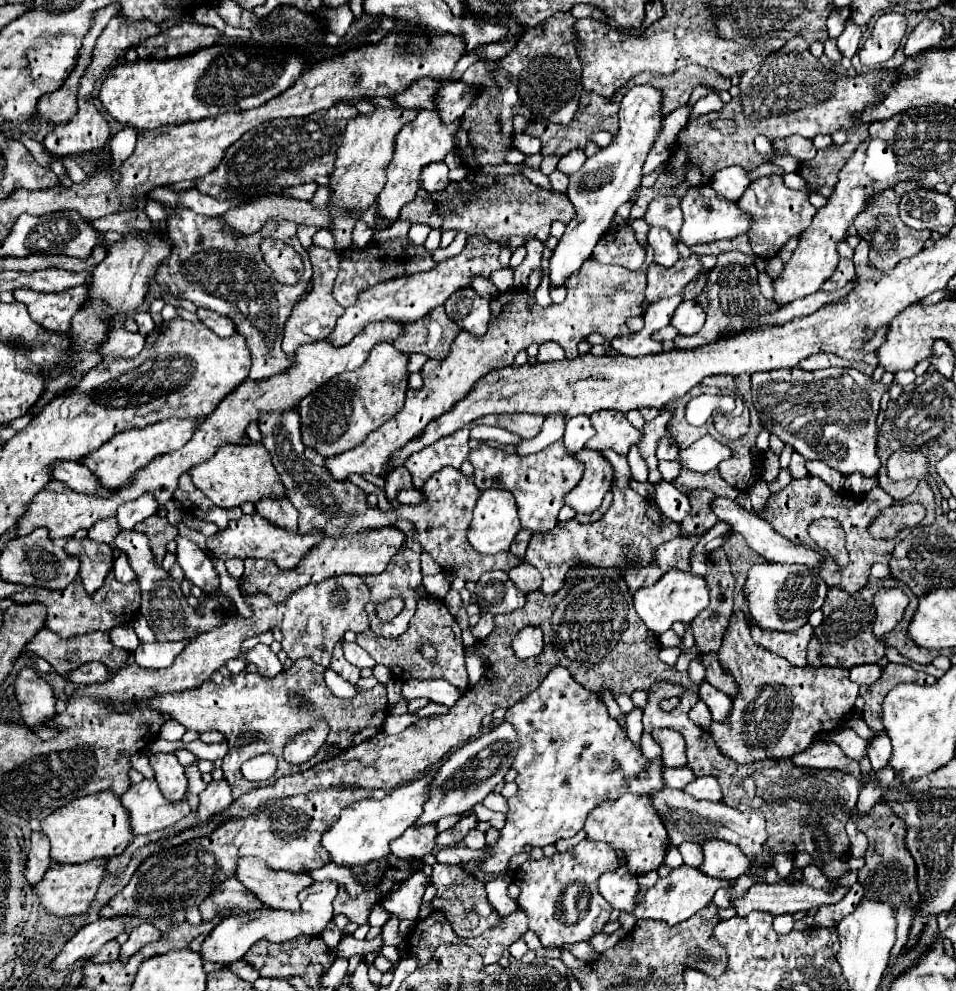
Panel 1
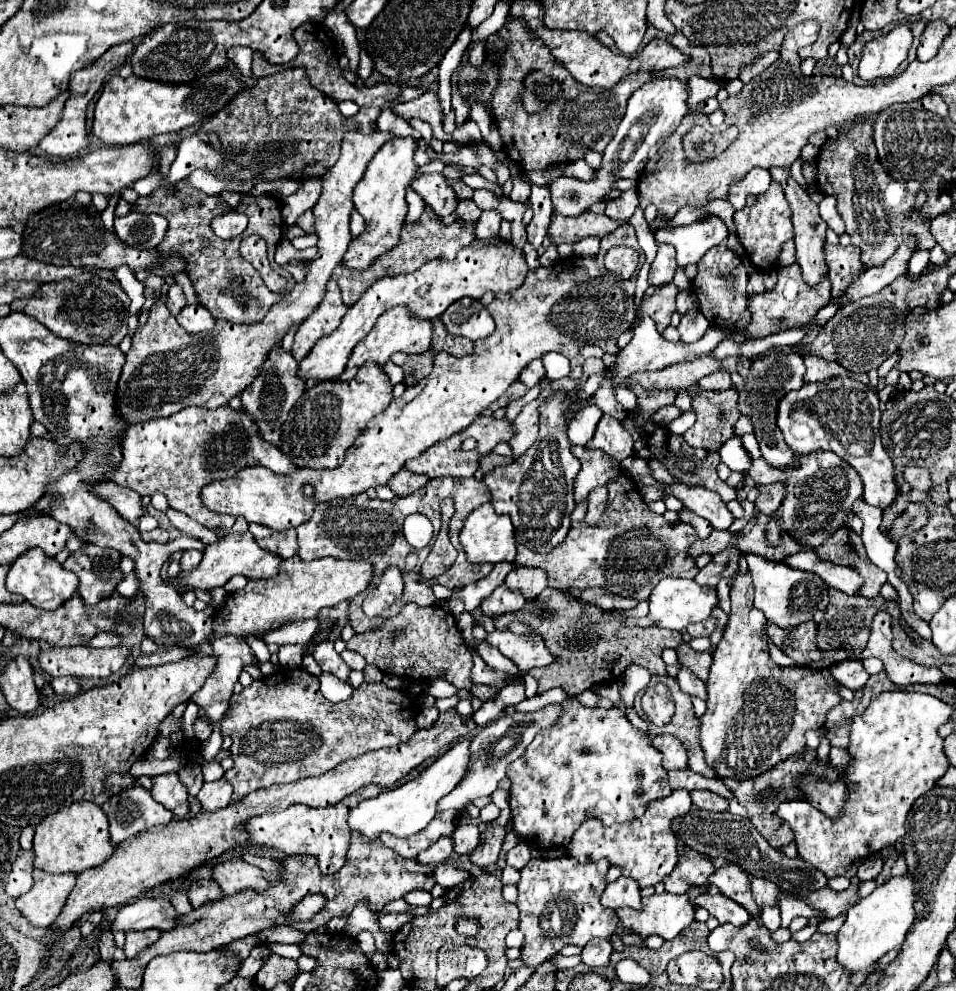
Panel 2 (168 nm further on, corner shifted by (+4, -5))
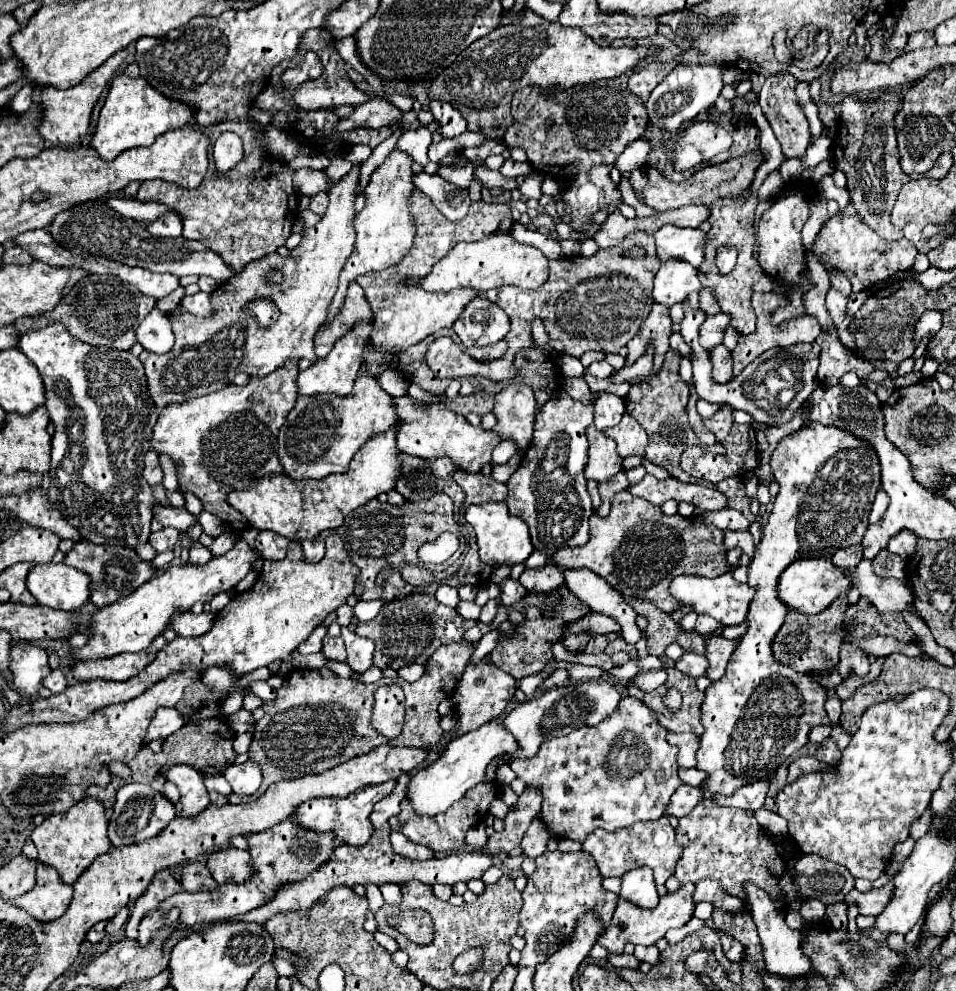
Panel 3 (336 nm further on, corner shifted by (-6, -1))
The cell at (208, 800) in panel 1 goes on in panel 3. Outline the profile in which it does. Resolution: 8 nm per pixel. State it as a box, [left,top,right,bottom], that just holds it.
[223,760,263,796]

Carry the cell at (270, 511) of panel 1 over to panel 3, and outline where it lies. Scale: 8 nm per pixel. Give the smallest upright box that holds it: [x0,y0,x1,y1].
[255,530,289,560]

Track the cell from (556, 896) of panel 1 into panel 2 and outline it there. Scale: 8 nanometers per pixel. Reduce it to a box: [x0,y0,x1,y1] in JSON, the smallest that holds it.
[517,856,619,968]

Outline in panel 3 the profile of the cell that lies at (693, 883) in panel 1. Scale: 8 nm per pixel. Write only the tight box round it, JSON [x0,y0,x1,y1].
[599,888,695,954]

